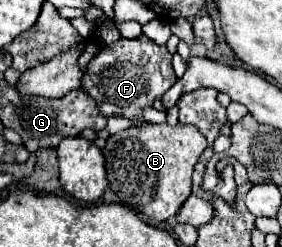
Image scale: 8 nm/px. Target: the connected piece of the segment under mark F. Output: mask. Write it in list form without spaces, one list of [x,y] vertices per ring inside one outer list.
[[[139,36],[135,40],[121,38],[103,46],[101,52],[89,62],[81,88],[93,96],[105,116],[125,116],[139,126],[143,108],[151,106],[153,100],[159,100],[175,84],[175,80],[167,48],[153,44],[147,36]]]

